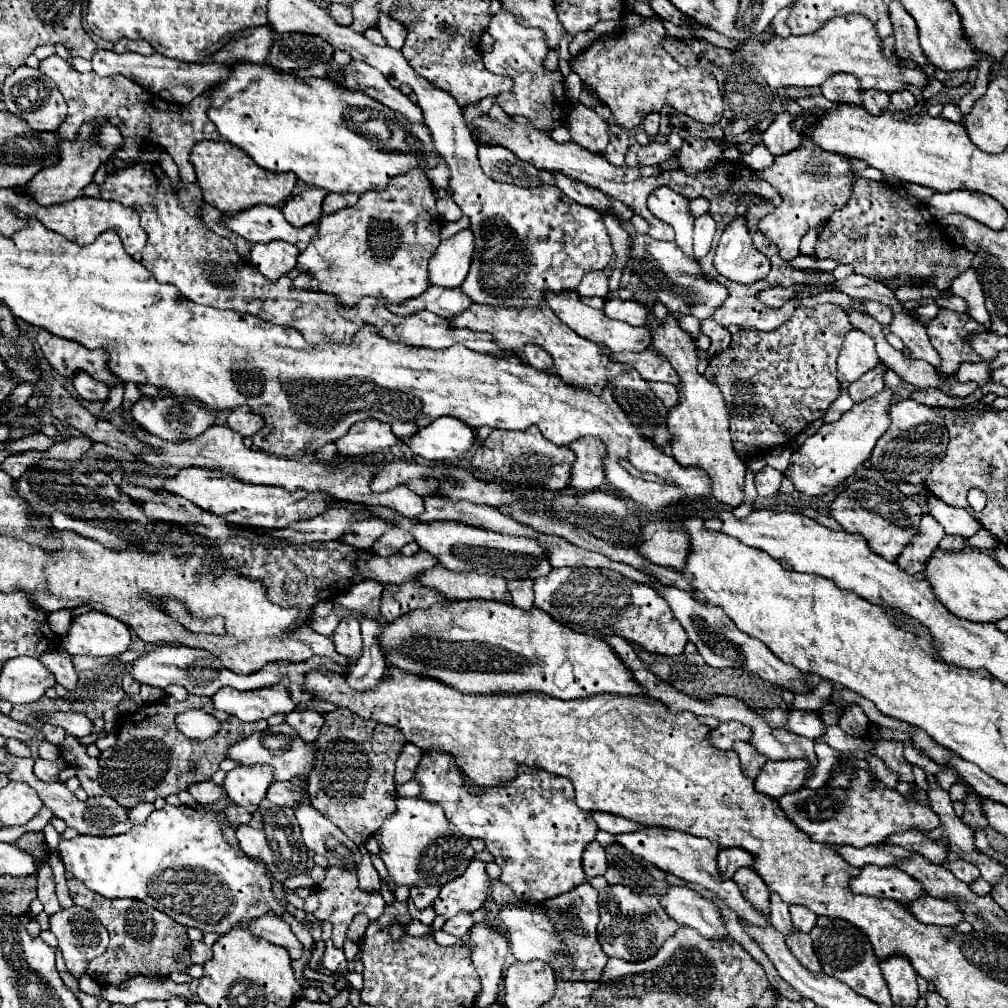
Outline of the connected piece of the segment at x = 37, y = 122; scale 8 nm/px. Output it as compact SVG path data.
M21 66L17 68L3 86L3 100L9 112L13 112L15 116L21 116L33 130L37 132L57 132L57 128L61 126L61 122L67 116L67 104L63 94L59 92L57 84L43 76L43 72L33 70L29 66Z

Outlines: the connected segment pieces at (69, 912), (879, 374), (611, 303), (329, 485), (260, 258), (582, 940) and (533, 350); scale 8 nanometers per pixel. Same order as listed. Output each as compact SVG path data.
M71 906L71 908L63 908L61 912L51 916L51 932L57 936L59 940L59 950L63 952L67 970L75 976L81 978L87 972L87 964L101 956L107 950L109 944L109 934L105 930L105 926L95 918L95 914L87 908L81 906Z
M879 364L873 370L869 370L867 374L863 374L859 380L851 382L849 386L849 396L853 398L853 402L863 402L871 396L875 396L875 392L883 390L883 374L885 374L885 366Z
M607 300L603 306L605 316L613 318L613 320L623 320L631 326L643 326L647 322L649 310L641 304L641 302L633 302L633 300Z
M131 424L127 430L127 434L155 446L161 448L161 454L143 454L141 458L151 464L151 466L175 466L175 468L207 468L207 470L217 470L217 472L227 472L231 474L231 478L239 480L239 482L251 482L251 484L265 484L265 486L281 486L285 490L305 490L305 492L327 492L329 496L335 496L339 500L345 502L359 502L359 504L371 504L371 506L387 506L397 510L399 514L407 516L407 518L415 518L419 516L425 506L423 500L413 494L407 486L399 486L393 488L389 492L381 492L381 494L373 494L371 492L371 474L377 470L373 464L341 464L335 468L325 468L323 464L315 464L315 462L299 462L299 460L289 460L289 458L279 458L279 456L271 456L267 452L261 450L251 450L243 444L243 436L239 436L239 432L231 430L229 426L211 426L205 434L201 434L195 440L185 440L185 442L165 442L157 436L147 434L145 430L141 430L139 426Z
M287 242L253 244L251 248L251 264L273 282L295 268L297 256L299 250Z
M587 882L573 888L571 892L563 894L563 896L555 896L551 900L547 900L545 904L547 916L553 924L559 924L559 936L563 938L565 946L567 946L567 956L571 956L571 960L575 962L575 968L569 966L567 956L559 956L553 966L555 970L563 972L565 980L591 980L597 982L599 976L603 974L603 968L609 960L609 956L603 952L603 948L597 942L597 922L599 922L599 908L597 908L597 890L591 888Z
M527 344L521 354L523 354L525 362L531 364L531 368L535 368L539 372L551 372L553 370L553 360L543 348L539 348L535 344Z

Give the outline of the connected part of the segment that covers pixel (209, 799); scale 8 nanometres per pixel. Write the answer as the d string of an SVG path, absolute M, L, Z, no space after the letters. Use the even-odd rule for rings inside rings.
M201 782L201 784L189 786L189 794L191 794L199 804L215 804L217 800L221 800L221 798L225 796L225 788L223 788L223 784Z

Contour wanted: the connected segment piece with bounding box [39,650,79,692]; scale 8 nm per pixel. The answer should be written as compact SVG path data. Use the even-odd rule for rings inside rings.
M55 650L55 652L45 652L41 658L39 658L57 678L57 682L73 692L77 688L77 680L79 680L79 674L75 672L73 664L71 664L71 656L63 650Z

